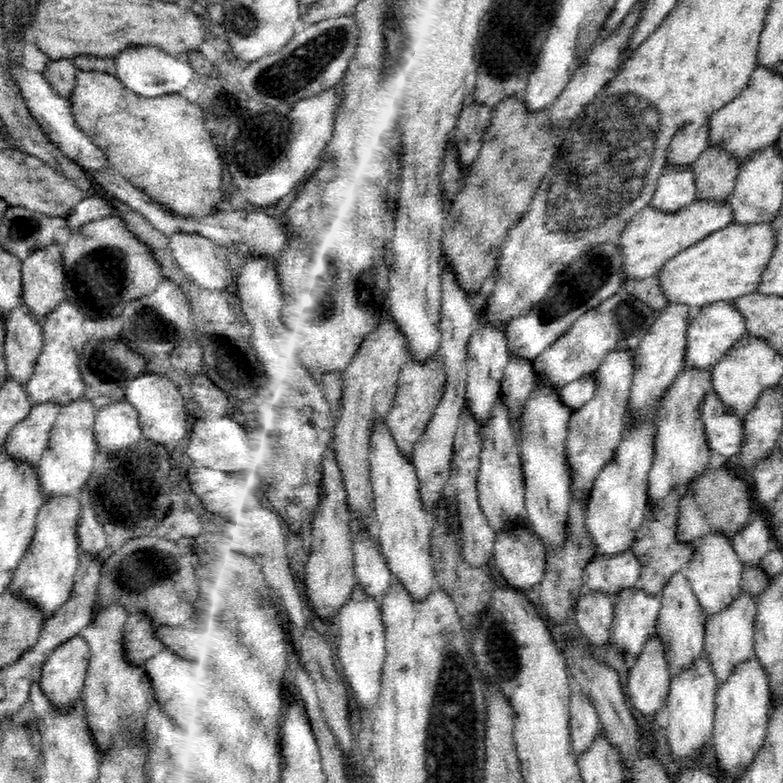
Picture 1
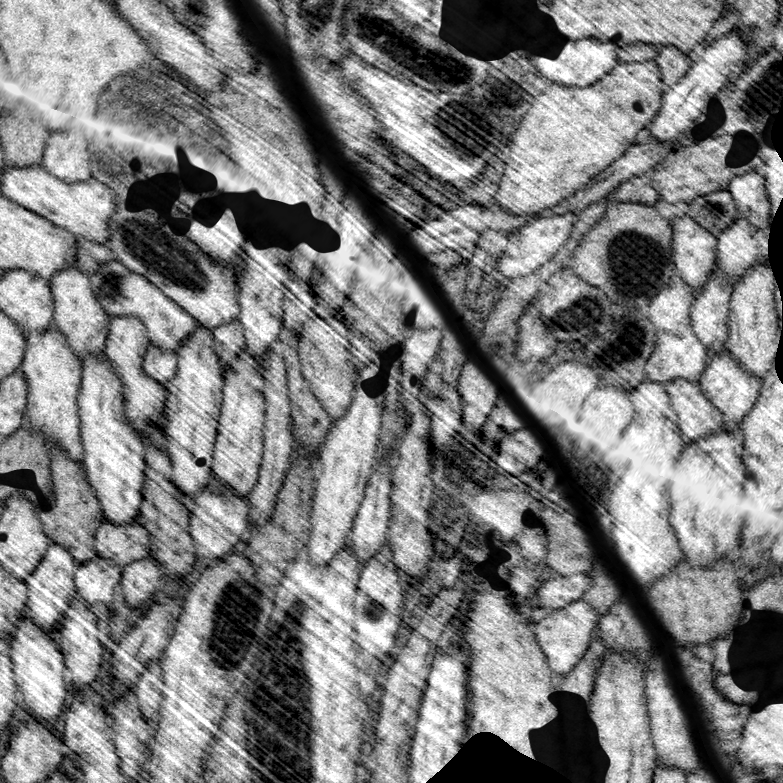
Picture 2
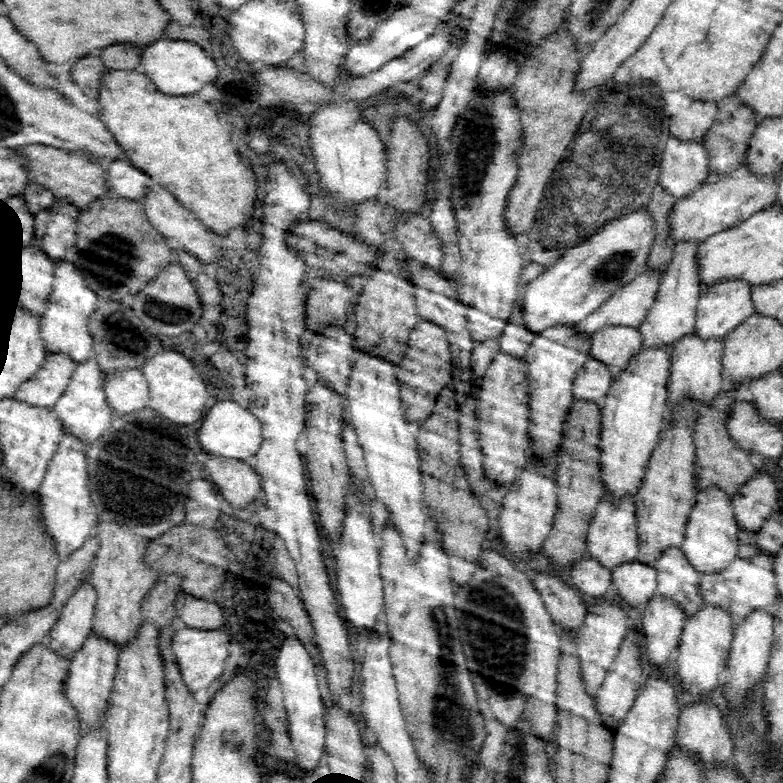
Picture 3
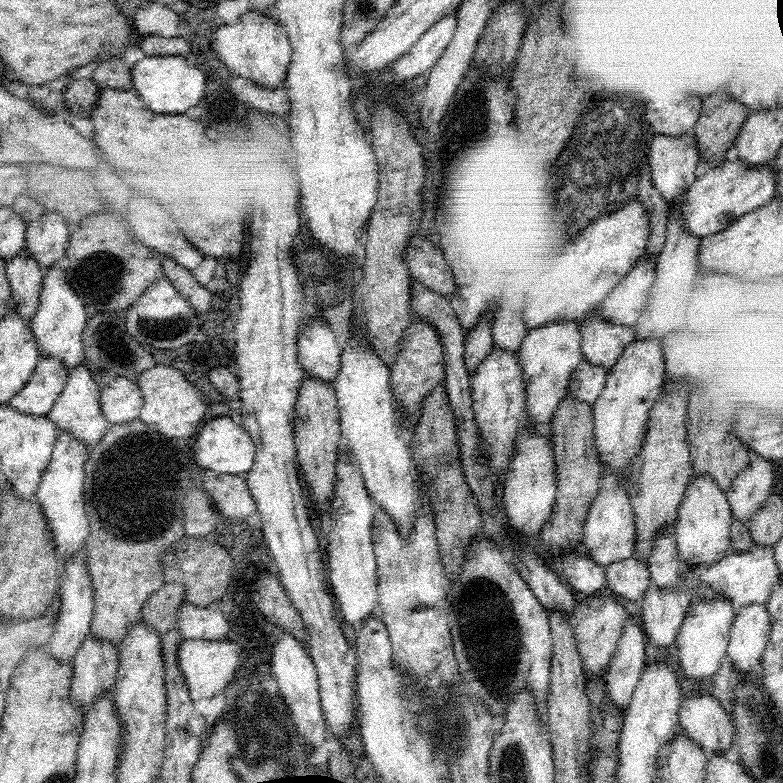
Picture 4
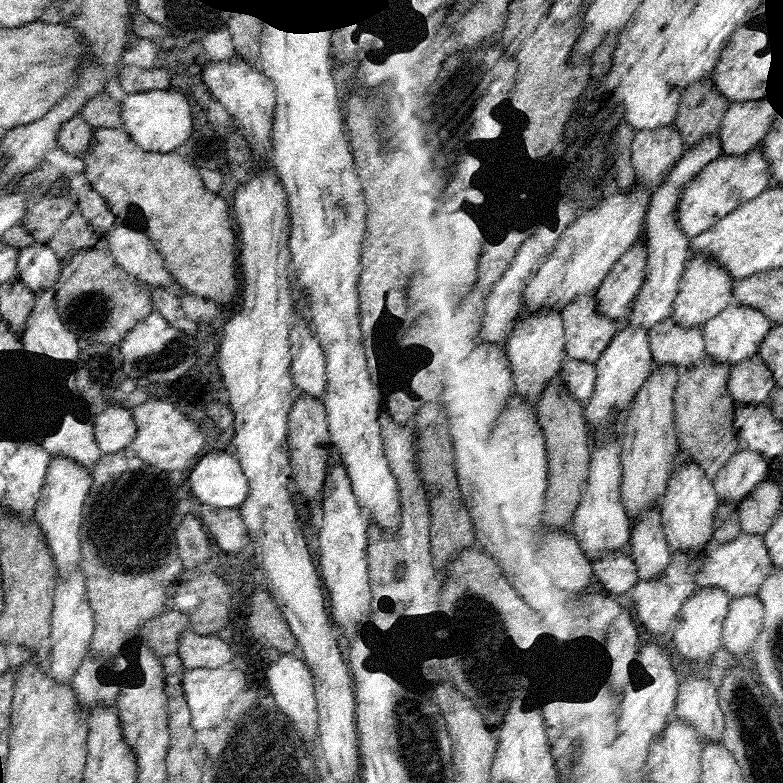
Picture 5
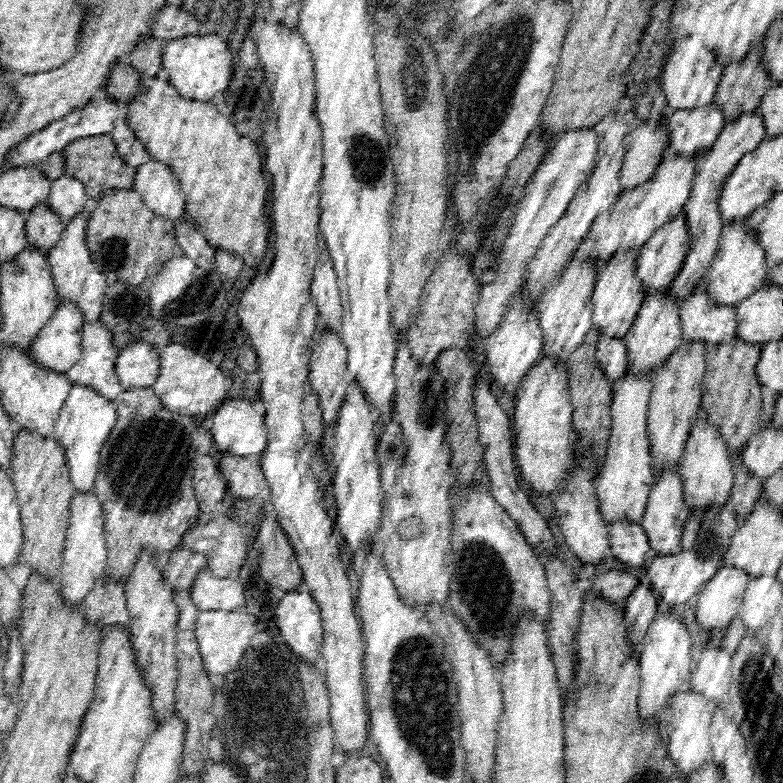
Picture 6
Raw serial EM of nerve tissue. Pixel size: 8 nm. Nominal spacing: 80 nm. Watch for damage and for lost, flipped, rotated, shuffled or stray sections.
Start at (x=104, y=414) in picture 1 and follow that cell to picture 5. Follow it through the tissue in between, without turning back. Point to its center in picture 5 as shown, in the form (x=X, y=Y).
(x=115, y=429)

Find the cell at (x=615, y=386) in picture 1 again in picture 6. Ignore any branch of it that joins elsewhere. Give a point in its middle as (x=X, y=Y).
(x=619, y=294)

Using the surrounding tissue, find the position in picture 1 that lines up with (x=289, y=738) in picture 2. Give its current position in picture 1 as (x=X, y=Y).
(x=445, y=755)

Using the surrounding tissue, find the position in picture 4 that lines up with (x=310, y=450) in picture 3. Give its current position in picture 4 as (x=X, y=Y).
(x=302, y=465)

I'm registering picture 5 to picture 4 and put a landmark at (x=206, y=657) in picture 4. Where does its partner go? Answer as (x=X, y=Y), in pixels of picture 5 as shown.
(x=203, y=692)

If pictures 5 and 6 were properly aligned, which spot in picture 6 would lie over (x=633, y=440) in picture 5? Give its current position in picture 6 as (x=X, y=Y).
(x=656, y=427)

